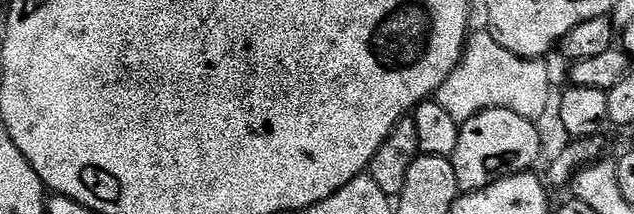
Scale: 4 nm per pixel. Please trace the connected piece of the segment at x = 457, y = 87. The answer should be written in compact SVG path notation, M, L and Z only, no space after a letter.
M474 30L465 44L465 52L459 65L453 70L451 77L447 77L447 81L443 81L443 85L439 85L435 101L439 105L443 105L444 111L450 117L455 117L455 121L459 124L471 121L471 117L475 117L487 109L511 109L511 113L519 113L519 117L541 121L545 115L545 110L548 107L550 110L551 107L551 99L549 103L549 67L547 64L548 62L540 59L524 59L507 49L503 49L503 45L499 45L499 41L488 30Z

